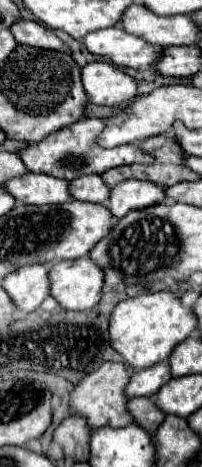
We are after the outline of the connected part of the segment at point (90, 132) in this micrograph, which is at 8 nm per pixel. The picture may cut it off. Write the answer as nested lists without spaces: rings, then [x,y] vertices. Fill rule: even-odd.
[[[80,119],[72,127],[62,127],[54,131],[54,135],[46,135],[46,139],[26,145],[18,151],[18,157],[26,165],[30,173],[46,173],[58,179],[76,179],[82,175],[102,175],[106,169],[130,165],[130,163],[144,163],[150,161],[150,155],[142,153],[136,145],[122,145],[114,149],[102,149],[94,143],[96,135],[102,131],[102,119]]]

